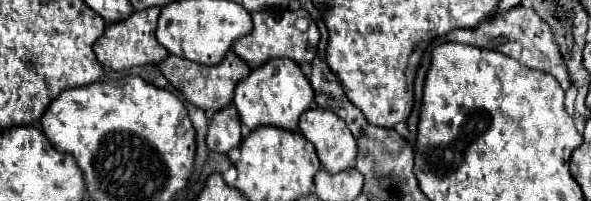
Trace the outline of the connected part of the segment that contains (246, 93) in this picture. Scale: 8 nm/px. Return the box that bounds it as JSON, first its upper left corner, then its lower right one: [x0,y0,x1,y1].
[233,58,315,132]

